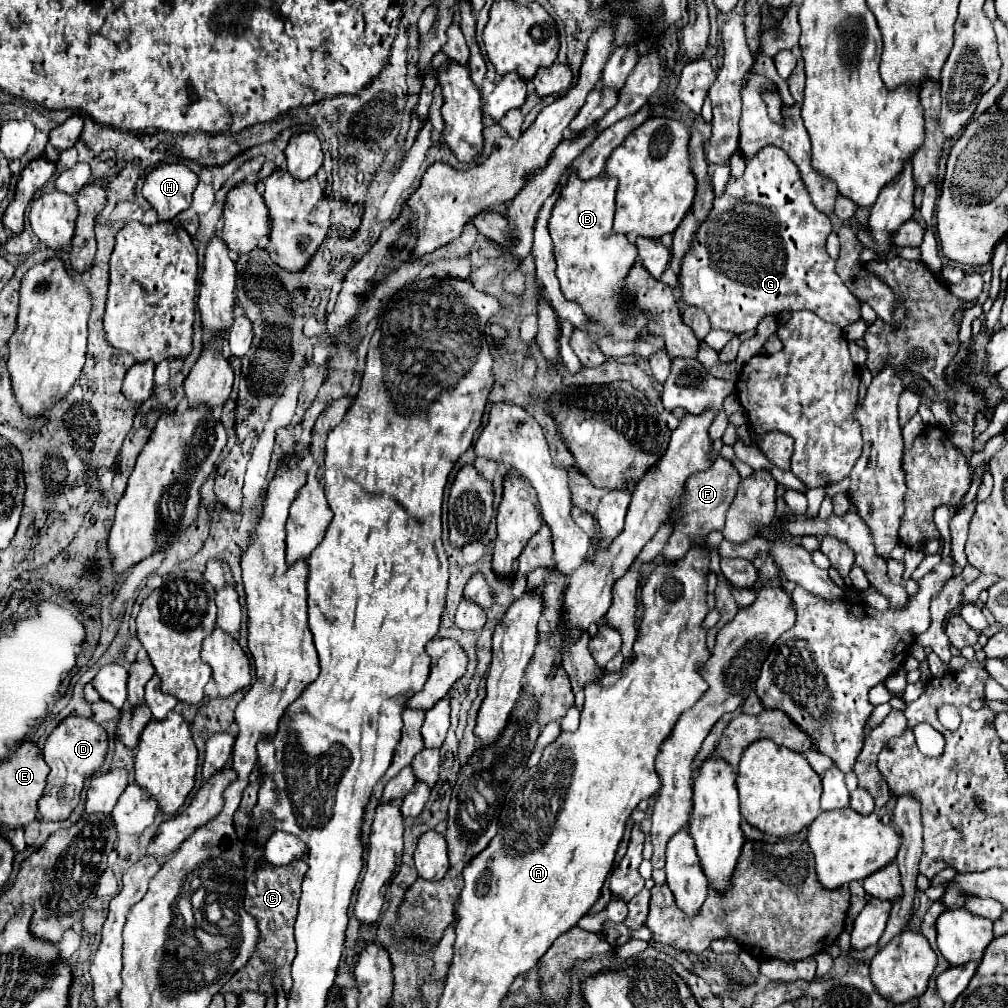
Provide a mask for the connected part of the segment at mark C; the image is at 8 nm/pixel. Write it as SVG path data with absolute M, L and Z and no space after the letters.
M295 860L292 865L273 866L265 865L256 868L253 877L246 881L246 897L244 905L246 911L258 919L260 929L260 941L256 947L256 953L250 957L248 965L240 969L224 987L222 995L236 993L242 995L246 991L260 993L264 997L276 997L278 989L274 987L274 979L282 981L282 991L288 993L292 989L292 977L290 977L290 965L296 955L296 943L294 943L294 921L298 913L298 899L300 899L300 883L303 882L308 864L302 860Z

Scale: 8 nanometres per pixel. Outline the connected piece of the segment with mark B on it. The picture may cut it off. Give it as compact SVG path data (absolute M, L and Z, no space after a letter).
M572 171L566 185L560 189L560 199L554 203L548 221L548 231L554 241L554 257L558 265L556 277L560 279L560 289L566 299L576 301L586 315L598 321L598 325L588 329L588 333L598 339L604 331L610 331L616 339L634 339L646 329L644 315L624 315L618 307L624 291L622 279L636 261L636 245L632 245L626 235L612 231L616 187L618 183L606 175L582 181L576 171Z

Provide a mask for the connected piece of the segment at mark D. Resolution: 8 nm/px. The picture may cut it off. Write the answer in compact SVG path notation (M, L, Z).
M78 715L66 717L50 733L44 745L44 761L50 767L50 775L48 775L48 785L44 789L44 795L38 801L38 811L44 821L68 819L68 815L74 811L74 807L80 801L84 781L104 765L106 753L108 753L108 735L104 727L98 725L94 719L86 719Z

